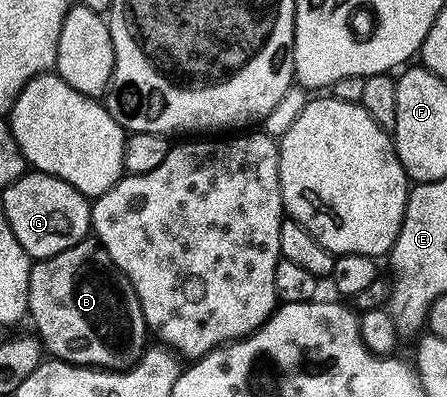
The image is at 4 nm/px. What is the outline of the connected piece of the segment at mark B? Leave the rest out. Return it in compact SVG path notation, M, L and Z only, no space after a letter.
M83 241L72 245L72 249L64 249L64 253L56 253L47 259L39 259L30 268L30 280L28 281L28 319L34 322L33 330L39 339L42 340L42 346L55 359L62 359L66 363L75 363L81 367L101 367L108 371L124 371L137 363L139 357L148 346L148 328L144 321L144 313L140 309L140 301L136 297L134 287L123 275L117 265L108 257L108 253L97 241Z

